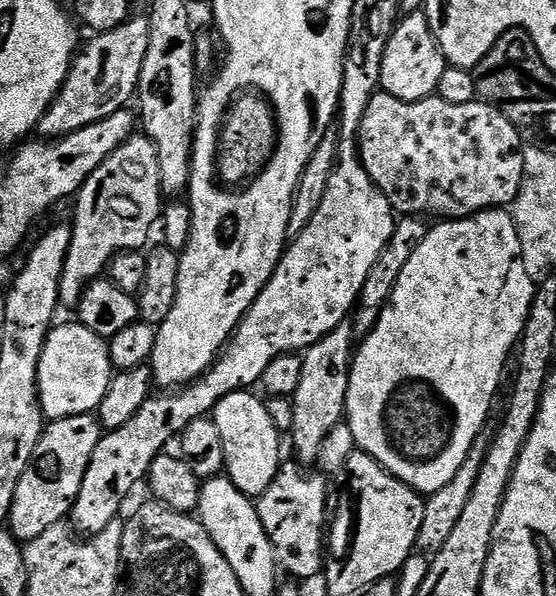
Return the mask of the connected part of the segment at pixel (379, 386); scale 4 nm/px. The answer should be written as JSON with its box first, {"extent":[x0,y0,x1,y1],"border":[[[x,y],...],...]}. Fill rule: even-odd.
{"extent":[345,208,536,494],"border":[[[488,208],[486,212],[476,212],[473,216],[451,218],[428,231],[425,242],[413,250],[413,258],[405,262],[405,270],[401,270],[401,278],[397,278],[397,286],[393,290],[391,300],[379,315],[375,329],[358,345],[351,362],[351,376],[348,378],[347,407],[345,423],[351,428],[356,449],[369,454],[389,474],[393,474],[401,482],[415,489],[420,494],[432,494],[441,490],[461,469],[470,448],[480,439],[479,431],[487,424],[487,415],[491,412],[491,403],[499,392],[499,383],[503,380],[503,371],[507,368],[507,359],[512,359],[523,327],[529,318],[529,310],[533,306],[536,285],[533,278],[525,270],[525,262],[521,258],[521,242],[517,238],[517,226],[513,222],[510,211],[502,208]]]}

